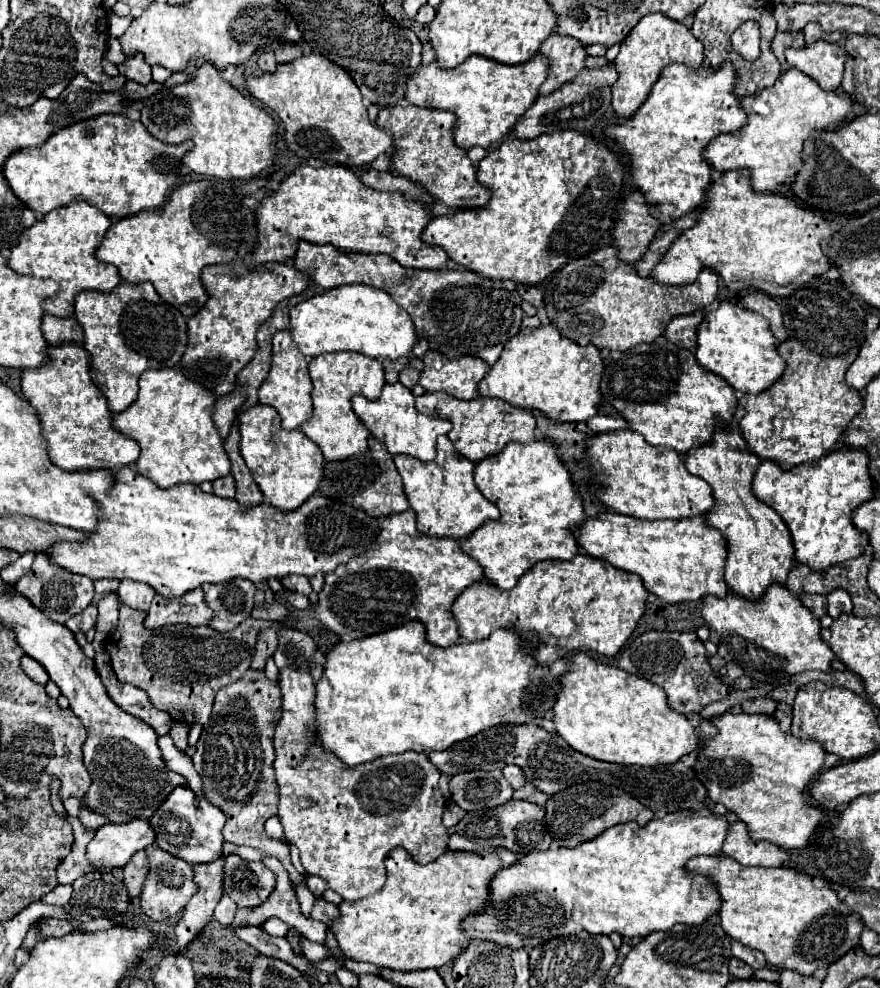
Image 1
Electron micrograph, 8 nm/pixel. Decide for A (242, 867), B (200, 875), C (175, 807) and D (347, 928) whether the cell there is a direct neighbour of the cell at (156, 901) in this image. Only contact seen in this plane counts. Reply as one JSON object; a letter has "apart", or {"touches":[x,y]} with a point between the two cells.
{"A":"apart","B":{"touches":[193,894]},"C":{"touches":[173,854]},"D":"apart"}

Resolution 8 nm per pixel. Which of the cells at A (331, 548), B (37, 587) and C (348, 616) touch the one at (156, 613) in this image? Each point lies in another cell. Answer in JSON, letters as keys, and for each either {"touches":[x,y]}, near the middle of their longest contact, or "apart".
{"A":{"touches":[179,596]},"B":"apart","C":"apart"}

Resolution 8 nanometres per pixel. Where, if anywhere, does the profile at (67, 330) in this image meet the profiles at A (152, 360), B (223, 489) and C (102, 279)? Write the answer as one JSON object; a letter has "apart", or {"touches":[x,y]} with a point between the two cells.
{"A":{"touches":[81,327]},"B":"apart","C":{"touches":[58,316]}}

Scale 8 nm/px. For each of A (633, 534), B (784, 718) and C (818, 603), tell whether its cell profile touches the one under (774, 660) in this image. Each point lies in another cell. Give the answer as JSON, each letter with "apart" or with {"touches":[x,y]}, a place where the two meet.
{"A":{"touches":[714,595]},"B":"apart","C":{"touches":[808,608]}}

